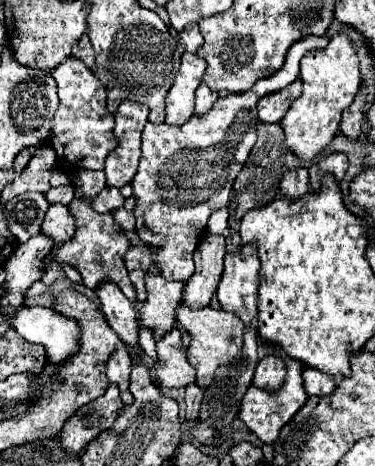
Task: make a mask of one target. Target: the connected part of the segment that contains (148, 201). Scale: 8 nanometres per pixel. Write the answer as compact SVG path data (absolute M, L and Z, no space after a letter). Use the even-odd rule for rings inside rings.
M189 27L189 29L183 29L179 33L181 37L181 43L185 45L185 51L189 53L183 53L181 57L181 67L177 71L177 77L175 77L175 85L171 87L169 95L167 95L167 123L161 123L161 125L153 125L153 123L147 123L147 107L143 107L141 103L121 103L117 113L115 113L115 135L117 135L117 149L107 157L105 161L105 173L107 173L107 185L109 187L123 187L127 185L133 175L133 189L135 189L135 233L139 237L139 245L129 245L129 253L125 255L125 261L127 261L127 269L129 269L129 279L137 291L137 297L135 301L145 301L147 292L145 283L143 283L143 277L147 273L148 269L152 265L157 265L161 275L169 281L187 281L193 273L193 251L203 235L203 231L207 229L207 221L211 217L213 211L221 209L221 207L227 207L229 199L231 199L231 191L233 191L233 181L237 177L237 173L241 171L241 167L245 165L247 161L247 155L257 139L257 101L273 91L281 91L285 89L287 85L291 85L297 77L299 77L299 61L309 53L309 51L317 51L317 49L323 49L327 47L327 37L323 39L301 39L299 43L295 43L295 47L291 47L291 51L287 53L287 59L285 59L285 65L281 67L279 73L275 73L275 77L267 77L267 79L261 79L259 83L255 83L255 87L251 87L251 91L245 91L245 93L239 93L239 95L231 95L231 99L217 99L211 111L203 113L203 115L193 115L193 103L195 103L195 89L199 87L201 79L203 79L203 73L207 69L207 61L199 55L195 55L195 51L203 45L203 37L195 27ZM143 247L155 247L157 251L149 251L143 255Z

